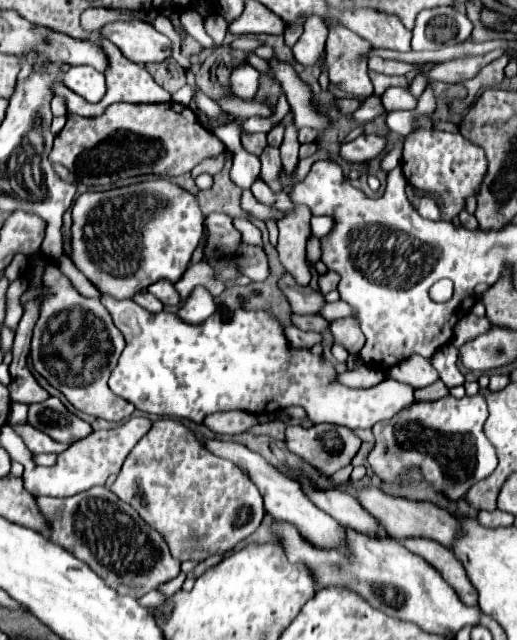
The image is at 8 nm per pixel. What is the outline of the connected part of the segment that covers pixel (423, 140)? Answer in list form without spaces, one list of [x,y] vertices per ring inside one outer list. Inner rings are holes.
[[[434,115],[416,119],[414,131],[404,141],[402,171],[412,187],[424,191],[422,197],[436,201],[442,219],[452,221],[462,213],[462,209],[466,209],[466,199],[478,195],[478,187],[486,175],[486,157],[478,145],[468,143],[460,133],[438,131],[434,125]]]

